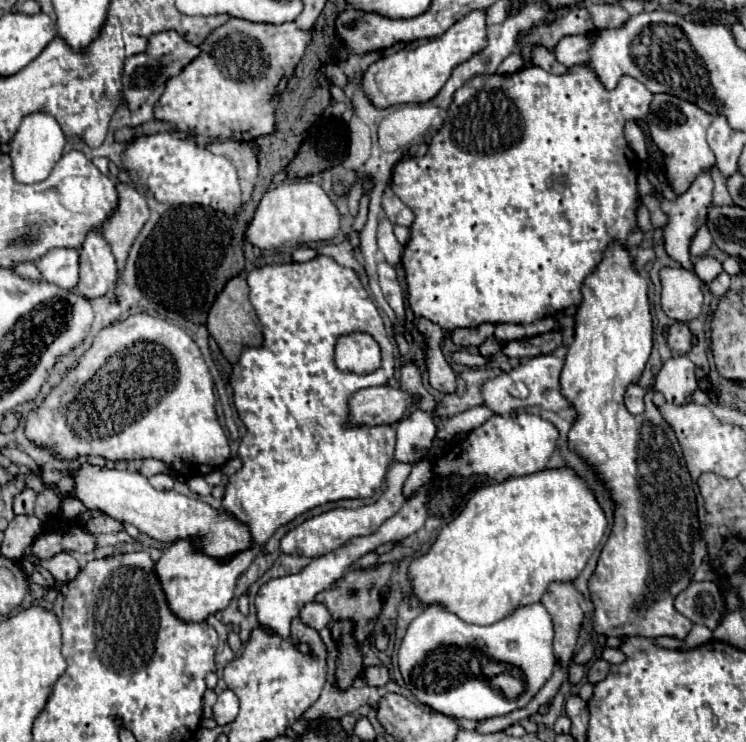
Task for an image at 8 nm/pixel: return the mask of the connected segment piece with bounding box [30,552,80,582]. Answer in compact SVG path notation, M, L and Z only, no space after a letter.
M60 552L56 556L52 556L50 560L42 560L42 562L36 560L34 556L30 556L30 560L34 564L42 564L58 582L70 582L70 580L74 580L78 570L80 570L78 562L68 552Z

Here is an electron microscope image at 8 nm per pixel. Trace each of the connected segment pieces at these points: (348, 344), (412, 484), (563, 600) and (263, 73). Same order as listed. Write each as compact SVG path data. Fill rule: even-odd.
M350 332L336 342L336 366L342 372L376 372L380 368L380 346L366 332Z
M424 460L424 462L420 462L420 464L412 470L410 478L406 480L406 484L404 484L404 496L406 496L406 498L412 496L420 486L428 484L430 478L432 478L432 464L430 464L430 460Z
M552 582L542 596L542 604L554 622L554 656L560 666L568 668L574 648L578 644L578 632L584 622L584 610L580 608L584 596L572 586L572 582Z
M230 18L224 26L214 30L208 40L200 46L200 58L190 62L180 76L166 82L166 90L160 100L154 104L154 118L160 122L168 122L174 126L176 138L194 138L194 144L206 148L212 142L244 140L244 132L248 132L248 140L274 132L274 112L280 100L280 92L288 78L294 74L296 64L304 56L304 50L310 42L312 32L302 32L294 22L286 22L280 26L274 24L254 24L240 18ZM240 36L240 50L234 52L232 40Z

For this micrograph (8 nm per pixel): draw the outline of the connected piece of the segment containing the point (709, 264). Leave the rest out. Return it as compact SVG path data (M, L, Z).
M702 256L702 258L698 258L698 262L694 264L694 272L698 274L698 278L702 280L702 282L712 282L714 278L718 278L722 272L724 272L724 268L722 268L722 264L716 260L716 258L710 258L710 256Z

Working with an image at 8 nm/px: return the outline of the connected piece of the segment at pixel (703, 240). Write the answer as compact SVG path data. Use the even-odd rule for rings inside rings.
M702 226L702 228L696 232L694 240L692 240L690 254L692 254L692 256L702 256L702 254L706 254L706 252L708 252L708 248L710 248L710 246L712 246L712 236L710 236L708 228L706 228L706 226Z

